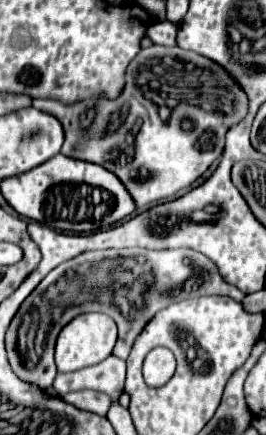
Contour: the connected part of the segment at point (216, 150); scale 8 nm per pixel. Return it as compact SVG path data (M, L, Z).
M152 45L148 49L142 49L138 57L134 57L128 65L126 87L122 95L114 101L98 99L94 103L94 117L90 121L88 101L82 101L78 105L62 105L52 99L34 99L34 107L38 111L54 115L62 123L66 135L62 155L98 163L118 175L120 181L124 179L126 189L138 205L138 213L144 213L156 203L180 193L182 189L188 189L222 155L226 131L248 115L248 95L222 65L194 51Z

